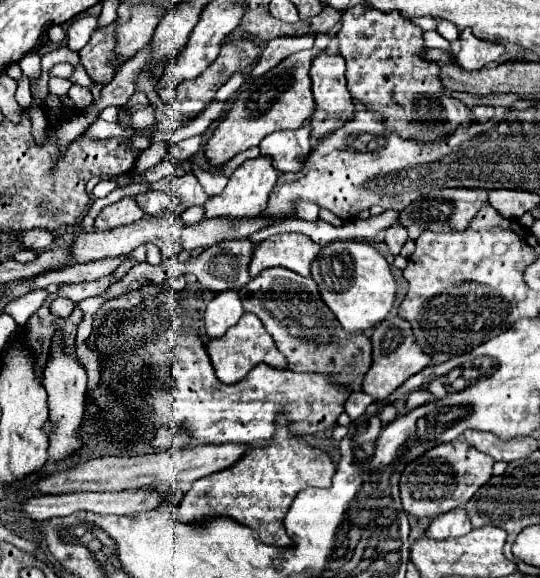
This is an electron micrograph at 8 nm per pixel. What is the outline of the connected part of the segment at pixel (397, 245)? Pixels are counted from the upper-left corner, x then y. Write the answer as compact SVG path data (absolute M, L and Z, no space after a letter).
M392 224L390 228L386 228L386 238L384 238L384 242L388 244L388 248L390 248L390 254L400 254L400 248L402 248L402 244L408 240L408 232L406 232L406 228L402 228L402 224Z

